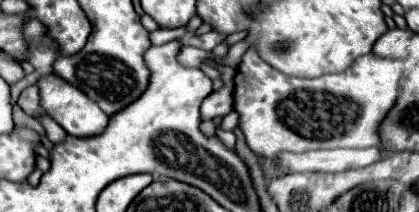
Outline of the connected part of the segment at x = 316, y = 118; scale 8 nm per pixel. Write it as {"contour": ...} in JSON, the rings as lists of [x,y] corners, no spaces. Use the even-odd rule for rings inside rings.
{"contour":[[[249,48],[233,78],[233,110],[239,114],[239,130],[247,146],[263,156],[275,156],[283,150],[369,148],[379,144],[377,124],[397,100],[401,72],[401,60],[365,54],[339,74],[291,78],[269,68]]]}

